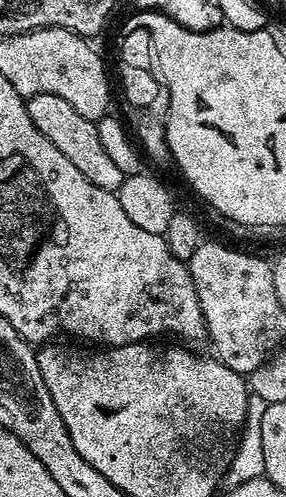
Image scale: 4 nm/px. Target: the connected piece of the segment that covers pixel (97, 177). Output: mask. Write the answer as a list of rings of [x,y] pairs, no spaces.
[[[35,95],[26,100],[25,106],[27,115],[31,115],[31,123],[35,123],[35,127],[39,127],[39,131],[43,131],[43,135],[47,135],[47,139],[51,139],[51,143],[55,143],[55,147],[59,147],[59,151],[63,151],[63,155],[91,179],[91,183],[95,183],[95,187],[115,191],[125,182],[124,173],[115,167],[99,139],[98,122],[83,119],[83,115],[79,115],[67,99],[59,99],[59,95]]]

